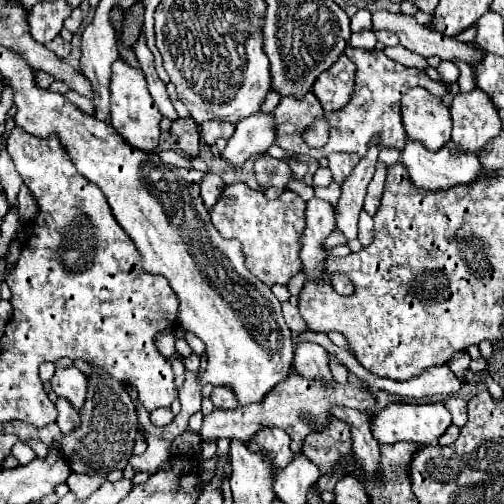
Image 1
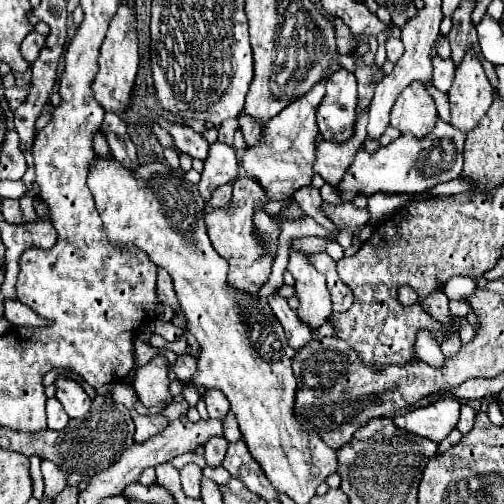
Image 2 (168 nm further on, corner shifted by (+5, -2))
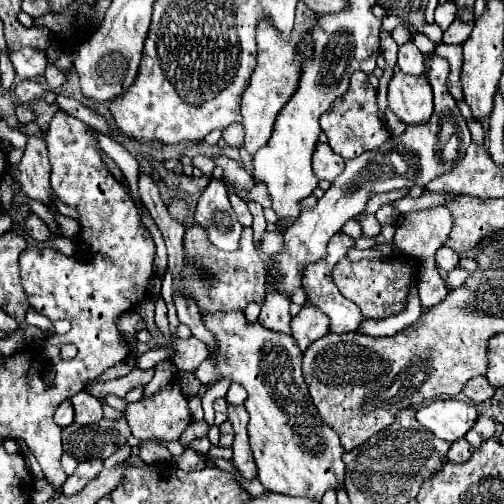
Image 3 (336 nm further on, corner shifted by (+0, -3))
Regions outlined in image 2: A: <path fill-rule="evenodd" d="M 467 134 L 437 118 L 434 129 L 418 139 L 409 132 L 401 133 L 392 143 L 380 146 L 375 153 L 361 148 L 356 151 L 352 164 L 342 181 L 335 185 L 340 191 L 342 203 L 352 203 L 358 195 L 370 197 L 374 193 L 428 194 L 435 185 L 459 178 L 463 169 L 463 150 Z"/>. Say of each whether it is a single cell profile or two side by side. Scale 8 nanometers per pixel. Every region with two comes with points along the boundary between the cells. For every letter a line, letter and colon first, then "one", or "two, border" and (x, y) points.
A: one

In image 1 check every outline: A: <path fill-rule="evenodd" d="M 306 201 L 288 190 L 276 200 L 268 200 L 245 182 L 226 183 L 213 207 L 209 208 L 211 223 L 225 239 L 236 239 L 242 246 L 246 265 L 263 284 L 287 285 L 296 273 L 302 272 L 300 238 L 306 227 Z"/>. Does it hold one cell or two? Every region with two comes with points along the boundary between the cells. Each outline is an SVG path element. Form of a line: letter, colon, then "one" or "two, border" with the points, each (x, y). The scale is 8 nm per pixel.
A: one

